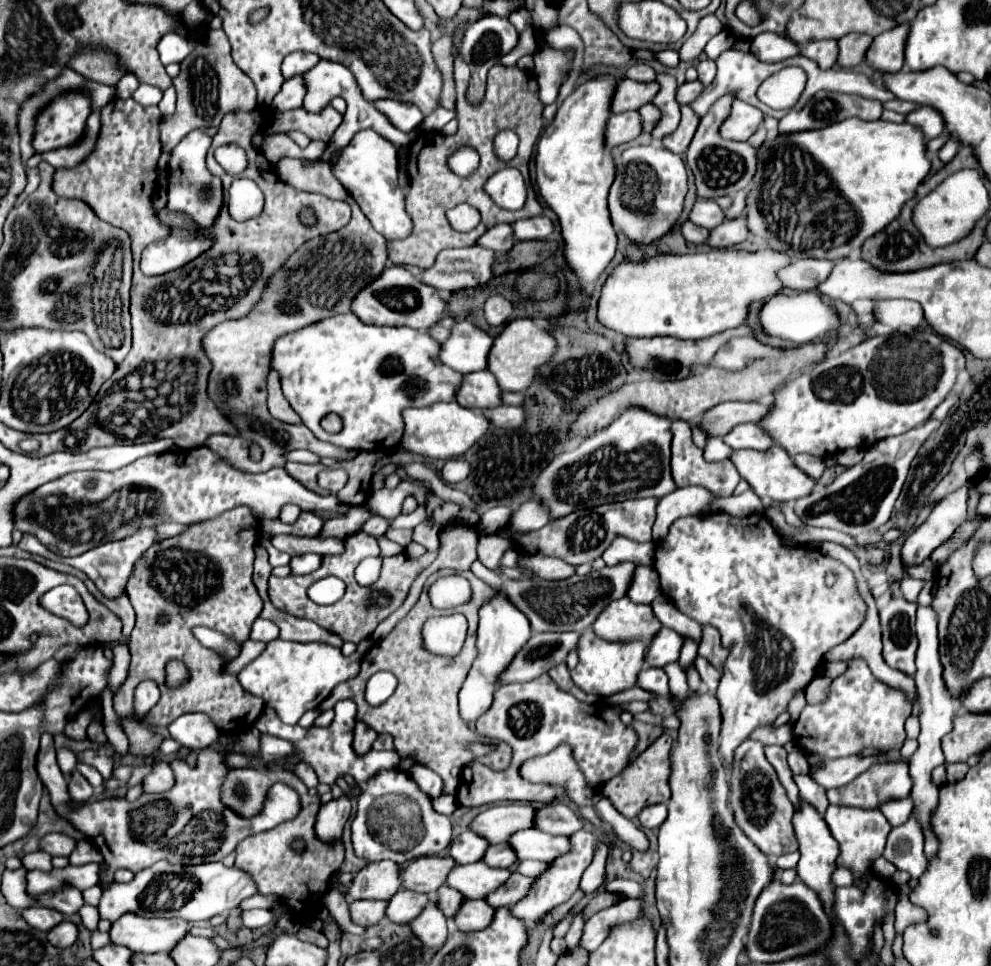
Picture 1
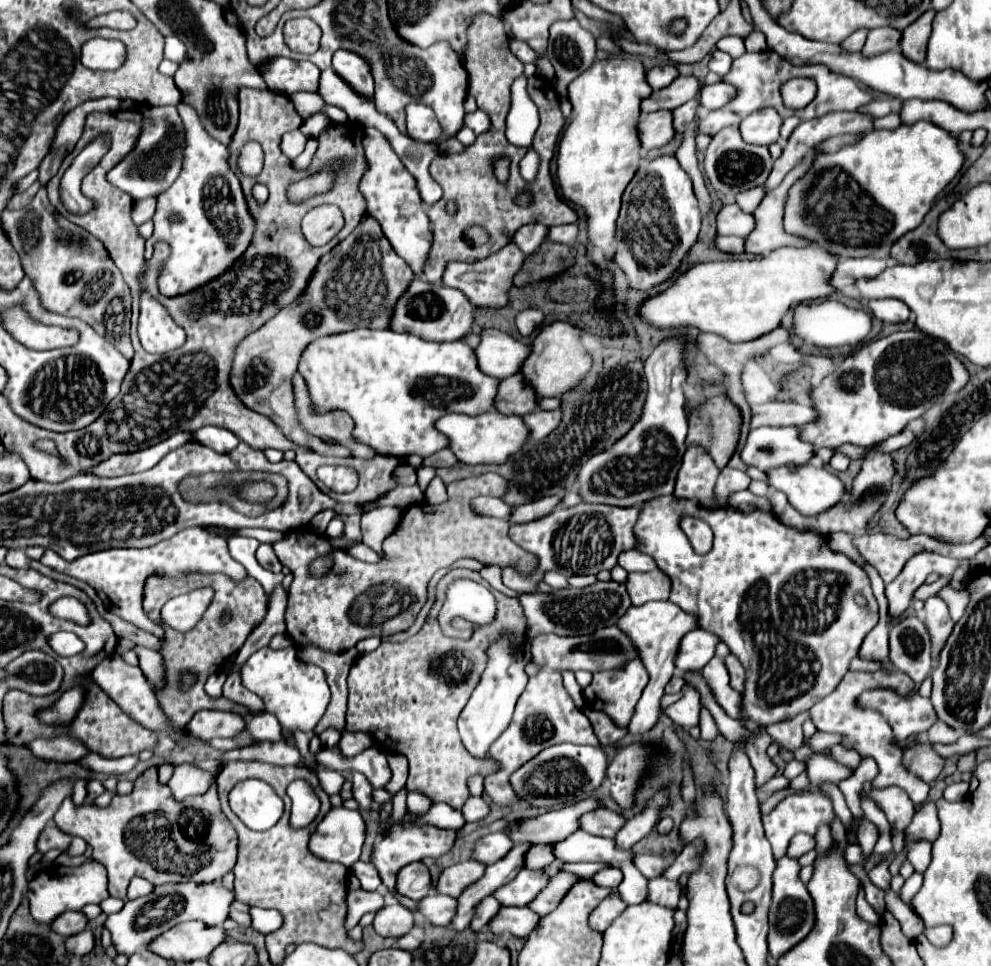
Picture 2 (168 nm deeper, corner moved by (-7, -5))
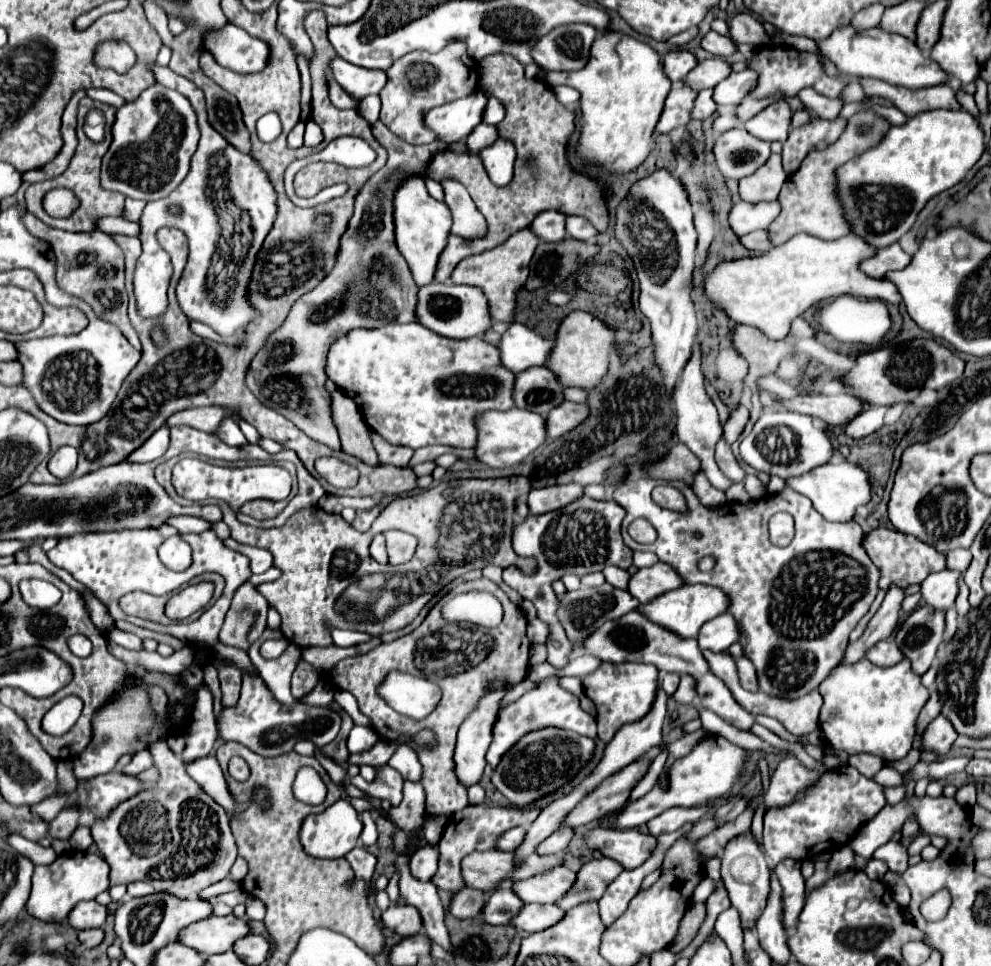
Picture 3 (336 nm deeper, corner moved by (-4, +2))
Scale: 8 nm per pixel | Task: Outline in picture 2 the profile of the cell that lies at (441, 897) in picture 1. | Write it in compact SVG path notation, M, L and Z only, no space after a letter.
M487 897L483 899L483 903L479 903L475 917L471 921L471 929L473 931L481 931L483 927L487 927L487 923L491 923L491 919L495 917L495 911L499 911L501 903L495 897Z

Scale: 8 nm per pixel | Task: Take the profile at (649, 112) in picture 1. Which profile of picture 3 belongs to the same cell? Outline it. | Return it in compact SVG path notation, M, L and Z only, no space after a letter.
M702 90L698 92L696 100L694 100L694 108L692 108L692 118L696 120L706 120L708 116L712 116L716 110L716 104L712 100L712 90Z

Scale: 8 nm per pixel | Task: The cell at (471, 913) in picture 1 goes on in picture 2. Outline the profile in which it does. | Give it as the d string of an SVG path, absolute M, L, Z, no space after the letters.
M501 907L497 917L491 921L489 929L495 935L515 935L515 937L527 937L537 925L539 925L539 915L531 911L529 907Z

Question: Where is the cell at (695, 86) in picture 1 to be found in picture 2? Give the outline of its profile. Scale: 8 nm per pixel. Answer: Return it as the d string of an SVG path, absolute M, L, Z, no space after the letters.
M729 83L705 85L701 89L701 105L709 111L725 107L727 103L731 103L731 99L735 99L735 87L731 87Z

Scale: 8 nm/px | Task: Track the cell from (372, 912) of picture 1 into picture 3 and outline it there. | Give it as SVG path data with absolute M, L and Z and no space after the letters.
M390 904L388 910L382 912L382 922L386 928L390 928L400 936L416 934L422 926L420 912L416 912L416 908L406 904Z

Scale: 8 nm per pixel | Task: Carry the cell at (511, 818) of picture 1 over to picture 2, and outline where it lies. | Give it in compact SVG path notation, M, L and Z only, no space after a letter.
M595 797L577 801L573 805L567 805L563 809L547 811L539 817L525 819L519 825L511 825L509 835L515 843L529 841L529 843L557 843L563 841L567 835L575 833L579 829L579 819L587 811L601 809L601 801Z

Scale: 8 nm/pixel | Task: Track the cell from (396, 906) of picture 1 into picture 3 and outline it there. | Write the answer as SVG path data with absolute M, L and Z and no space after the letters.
M462 888L458 890L448 904L448 912L456 918L472 918L480 914L480 908L484 906L484 892Z

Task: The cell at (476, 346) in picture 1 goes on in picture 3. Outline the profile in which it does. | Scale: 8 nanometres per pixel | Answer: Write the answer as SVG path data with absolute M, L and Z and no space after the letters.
M514 322L502 334L496 348L500 352L500 362L516 374L530 366L542 366L552 350L552 344L554 340L548 340L536 334L532 328Z

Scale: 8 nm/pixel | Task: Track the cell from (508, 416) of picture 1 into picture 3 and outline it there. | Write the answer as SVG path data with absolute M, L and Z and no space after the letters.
M562 402L546 416L546 436L558 438L564 432L570 432L576 424L580 424L580 420L584 420L584 416L588 416L588 408L584 408L584 404Z

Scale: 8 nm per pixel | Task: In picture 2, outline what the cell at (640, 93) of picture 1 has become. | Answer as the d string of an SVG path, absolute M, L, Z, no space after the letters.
M693 75L677 77L669 87L659 89L651 97L647 97L641 103L641 109L643 109L643 113L651 113L651 111L659 111L659 109L675 109L675 107L695 99L699 89L701 89L701 85L699 85L697 77L693 77Z

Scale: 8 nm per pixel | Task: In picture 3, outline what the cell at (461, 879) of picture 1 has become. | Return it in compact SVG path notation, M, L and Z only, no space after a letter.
M554 866L542 874L536 874L526 880L512 882L512 890L524 902L538 902L538 904L554 904L574 880L574 872L566 866Z

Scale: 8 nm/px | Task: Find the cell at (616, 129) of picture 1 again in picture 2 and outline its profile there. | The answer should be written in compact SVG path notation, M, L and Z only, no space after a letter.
M655 111L641 115L639 137L645 151L663 147L675 137L675 127L671 123L671 111Z

